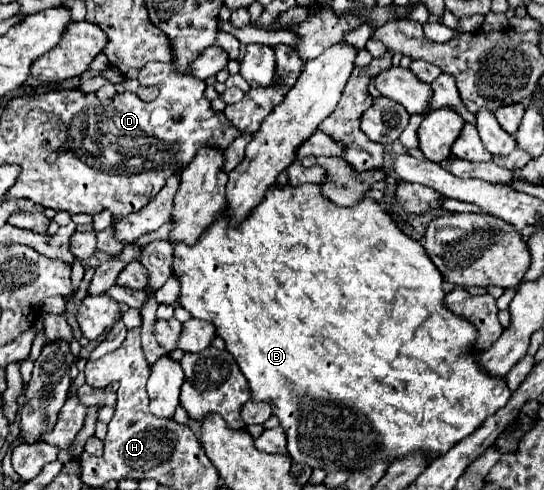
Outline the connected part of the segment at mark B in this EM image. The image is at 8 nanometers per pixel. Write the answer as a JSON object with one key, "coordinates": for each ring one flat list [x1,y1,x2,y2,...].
{"coordinates":[[274,184,270,186,266,198,240,226,230,226,226,216,222,216,208,228,208,232,200,236,200,242,194,246,184,246,182,242,176,244,172,270,182,286,178,304,184,306,194,318,214,322,216,334,226,340,226,350,236,358,242,374,250,384,252,400,268,402,272,406,272,414,278,416,280,426,286,430,288,454,294,462,308,464,310,468,322,468,324,472,354,472,356,468,370,466,372,462,394,462,414,452,422,452,422,456,428,460,434,460,476,432,482,422,498,408,502,408,510,398,506,380,500,376,490,376,476,362,476,326,472,326,468,318,462,318,444,306,444,278,424,252,424,246,418,240,408,238,396,226,392,216,372,198,364,198,364,202,358,206,342,208,318,194,318,184]]}

